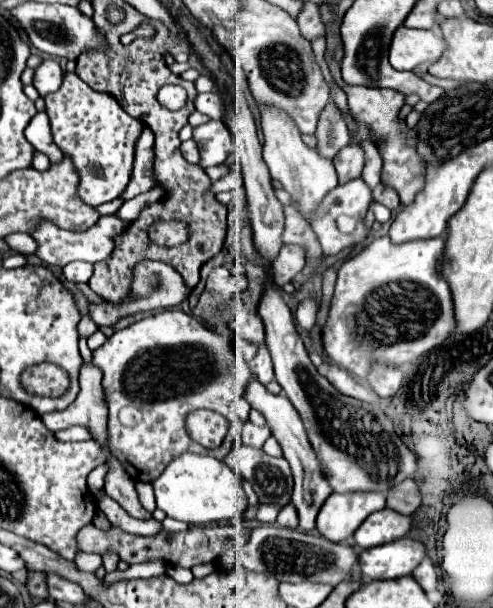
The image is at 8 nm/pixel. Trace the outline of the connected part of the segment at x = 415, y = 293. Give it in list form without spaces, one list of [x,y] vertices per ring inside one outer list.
[[[379,237],[373,239],[361,253],[357,253],[341,265],[327,321],[321,327],[321,345],[331,363],[353,375],[357,375],[359,369],[359,375],[365,375],[373,361],[383,361],[385,365],[401,367],[405,363],[415,361],[429,349],[441,345],[447,339],[447,335],[455,331],[453,301],[449,285],[443,281],[441,275],[443,247],[443,237],[411,241],[403,245],[393,245],[389,237]]]

